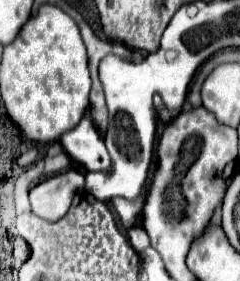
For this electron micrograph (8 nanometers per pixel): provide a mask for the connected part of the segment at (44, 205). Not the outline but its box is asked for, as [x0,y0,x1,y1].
[29,169,85,221]

